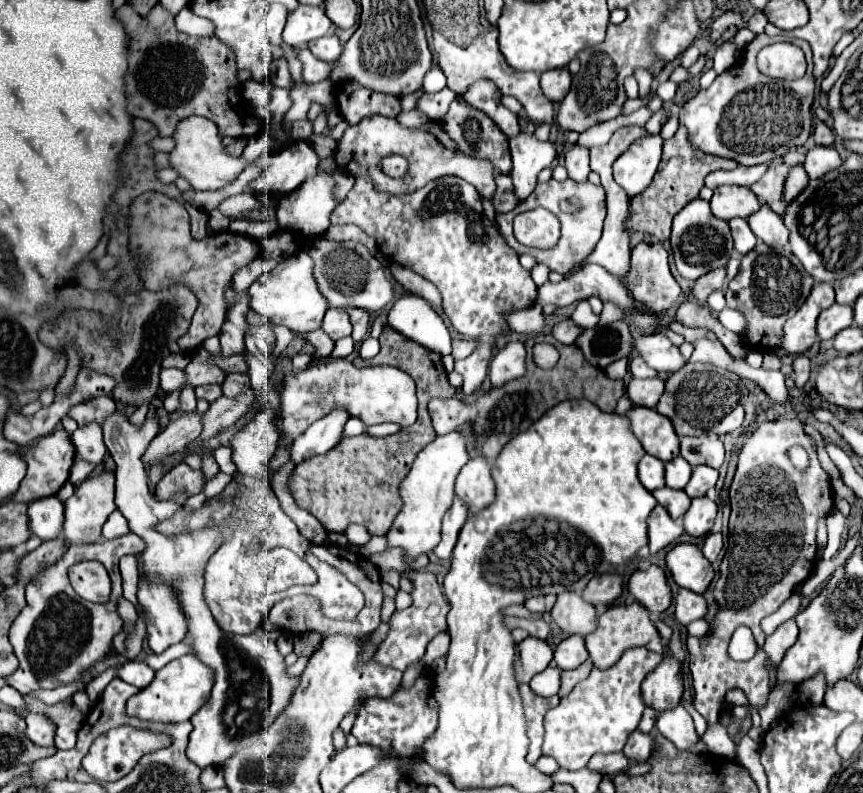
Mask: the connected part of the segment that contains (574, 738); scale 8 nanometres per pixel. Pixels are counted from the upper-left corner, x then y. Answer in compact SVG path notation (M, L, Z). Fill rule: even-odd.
M630 648L612 668L594 668L590 676L582 680L568 696L560 698L560 704L556 708L548 710L544 718L544 756L556 758L556 762L566 770L580 770L598 752L620 752L630 732L638 728L638 722L646 708L640 684L652 666L656 666L660 660L660 654L654 654L646 648Z

